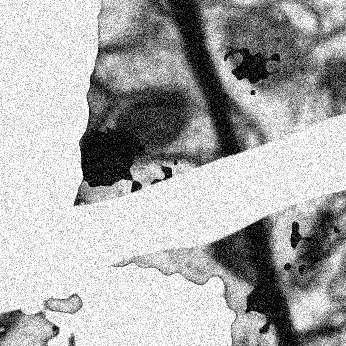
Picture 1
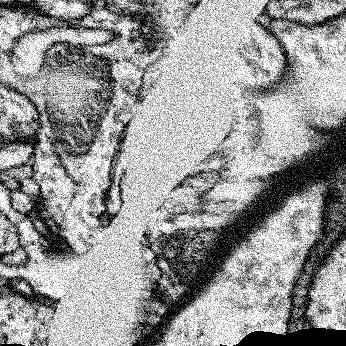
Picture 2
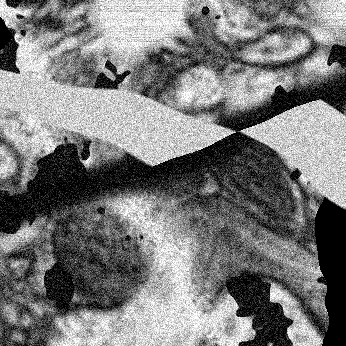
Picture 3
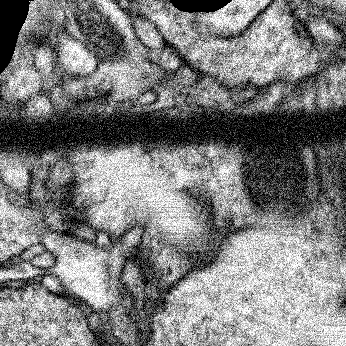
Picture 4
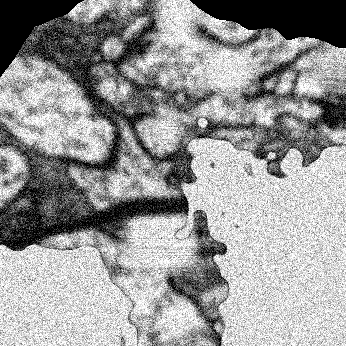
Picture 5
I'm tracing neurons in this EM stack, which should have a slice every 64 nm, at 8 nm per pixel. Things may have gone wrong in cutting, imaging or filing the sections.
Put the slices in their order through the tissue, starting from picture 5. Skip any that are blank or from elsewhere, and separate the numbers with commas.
5, 4, 1, 2, 3

